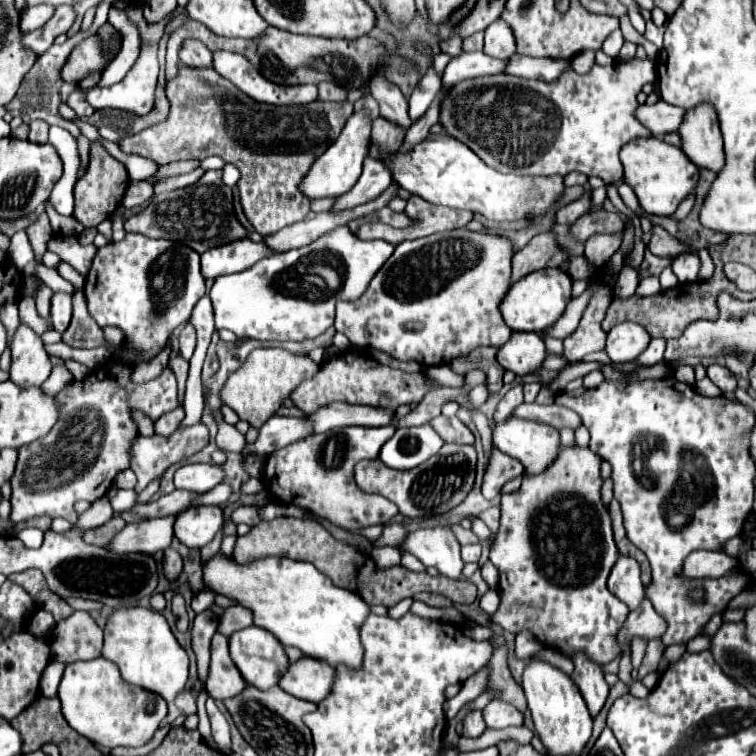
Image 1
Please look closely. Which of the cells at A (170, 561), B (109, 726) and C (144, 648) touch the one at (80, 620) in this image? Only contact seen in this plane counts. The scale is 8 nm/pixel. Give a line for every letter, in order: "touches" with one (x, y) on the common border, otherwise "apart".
A: apart
B: touches (83, 660)
C: touches (102, 641)

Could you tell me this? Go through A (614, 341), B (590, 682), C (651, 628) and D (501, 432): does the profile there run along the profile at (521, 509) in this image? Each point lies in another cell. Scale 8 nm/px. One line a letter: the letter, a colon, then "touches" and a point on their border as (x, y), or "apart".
A: apart
B: touches (587, 655)
C: touches (618, 629)
D: touches (548, 465)

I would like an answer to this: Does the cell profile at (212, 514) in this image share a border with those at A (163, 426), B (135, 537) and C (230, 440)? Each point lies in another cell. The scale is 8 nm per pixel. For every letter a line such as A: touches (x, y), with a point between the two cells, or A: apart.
A: apart
B: touches (173, 526)
C: apart

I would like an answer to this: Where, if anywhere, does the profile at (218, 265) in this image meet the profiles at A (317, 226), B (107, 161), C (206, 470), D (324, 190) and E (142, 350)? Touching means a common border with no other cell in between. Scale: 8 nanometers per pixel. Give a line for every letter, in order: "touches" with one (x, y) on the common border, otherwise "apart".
A: touches (270, 246)
B: apart
C: apart
D: apart
E: touches (200, 268)

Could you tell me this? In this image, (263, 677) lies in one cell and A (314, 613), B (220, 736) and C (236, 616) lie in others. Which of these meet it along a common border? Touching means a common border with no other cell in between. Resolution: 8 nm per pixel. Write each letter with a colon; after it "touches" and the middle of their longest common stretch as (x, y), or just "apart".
A: touches (271, 633)
B: apart
C: touches (241, 629)

